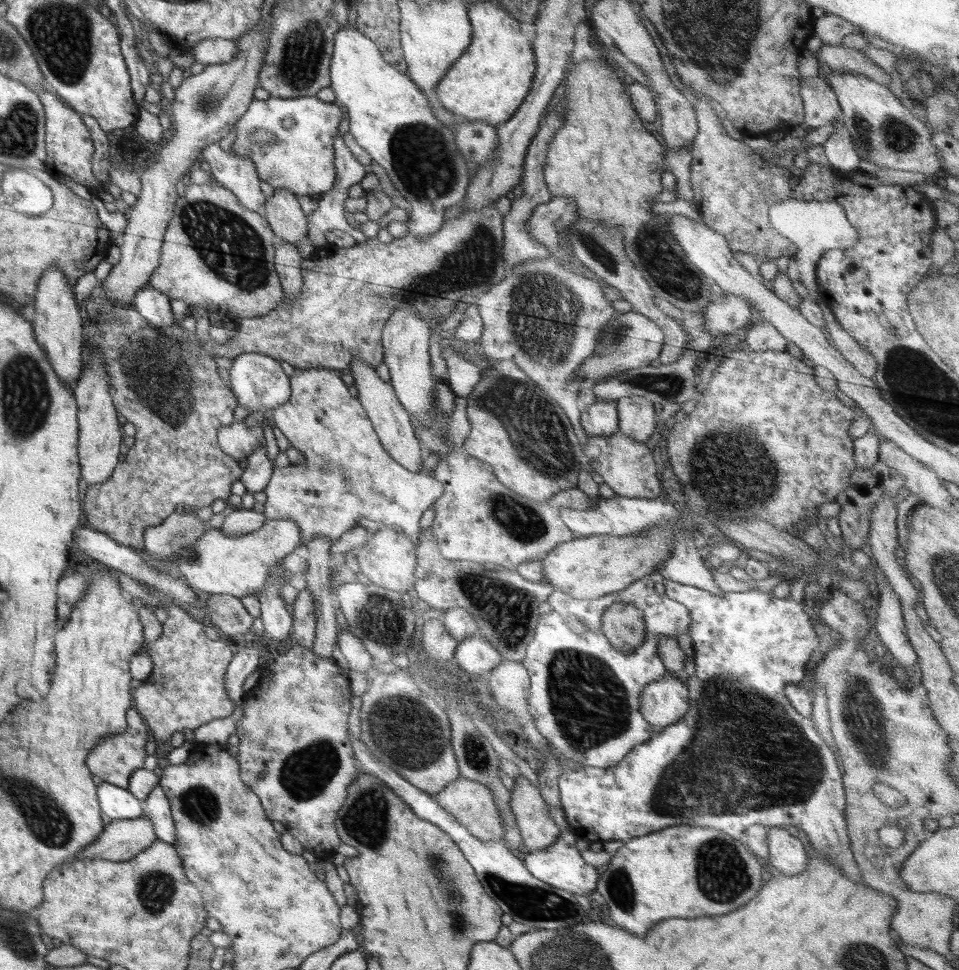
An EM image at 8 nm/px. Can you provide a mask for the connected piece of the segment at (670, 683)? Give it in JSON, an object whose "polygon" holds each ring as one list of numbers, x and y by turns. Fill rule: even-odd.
{"polygon":[[675,674,651,682,640,695,640,712,649,722,654,738,667,726,678,722,689,709,689,689]]}

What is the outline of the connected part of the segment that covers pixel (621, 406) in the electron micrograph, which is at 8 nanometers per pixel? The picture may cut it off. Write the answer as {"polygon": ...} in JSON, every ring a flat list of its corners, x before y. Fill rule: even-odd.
{"polygon":[[628,396,616,401,618,432,636,442,646,443,657,424,654,404,642,396]]}

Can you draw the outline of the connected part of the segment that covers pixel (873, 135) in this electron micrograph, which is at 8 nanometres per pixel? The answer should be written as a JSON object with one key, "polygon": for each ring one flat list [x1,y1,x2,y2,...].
{"polygon":[[833,72,826,81,837,95,842,112,840,119,862,160,891,169,893,173,905,170,921,172,928,177,942,168,936,147,932,144,932,130,918,119,914,111,904,107,888,87,854,73]]}

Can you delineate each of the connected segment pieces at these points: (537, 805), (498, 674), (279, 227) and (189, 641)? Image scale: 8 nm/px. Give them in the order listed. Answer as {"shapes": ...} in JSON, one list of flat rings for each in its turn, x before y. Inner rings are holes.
{"shapes":[[[523,775,514,781,509,803,523,840,524,851,544,850,559,837,561,830,552,819,539,788,534,787]],[[502,660,487,675,488,690,491,690,494,700,516,717,532,746,538,748,540,742,544,742,545,739,538,732,534,719,527,709,530,681,526,667,521,662]],[[276,189,271,198,265,201,266,216,277,241,299,244,307,236,307,217,300,208,296,194,288,189]],[[173,601,165,605,168,619,163,624,163,631,152,643,148,643,146,654,152,659,153,672,134,692,134,706,149,724,150,732,158,743,168,743,174,732,182,732,186,728,196,730,199,726,229,715,235,707,225,691,226,672,234,653,222,640,209,640,205,634,206,623,196,621,184,611,183,606]]]}

